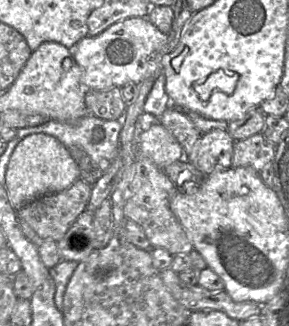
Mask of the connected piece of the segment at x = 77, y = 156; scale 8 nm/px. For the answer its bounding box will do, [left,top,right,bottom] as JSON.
[17,113,123,171]

